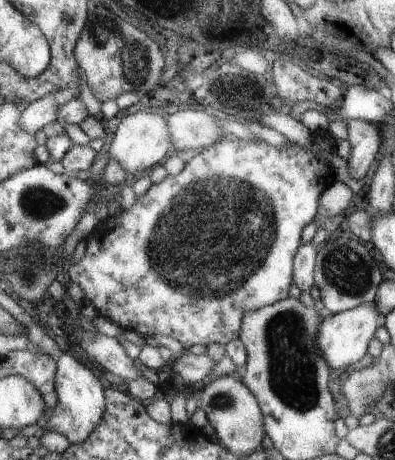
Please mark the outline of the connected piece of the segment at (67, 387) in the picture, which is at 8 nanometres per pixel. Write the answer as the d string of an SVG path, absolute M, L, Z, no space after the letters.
M62 352L56 364L58 371L55 385L58 389L58 403L50 411L45 428L38 430L38 435L56 431L64 435L71 444L84 443L96 431L96 427L100 425L100 421L104 419L107 413L107 389L104 389L102 381L92 373L90 367L86 367L82 361L72 357L68 352Z

